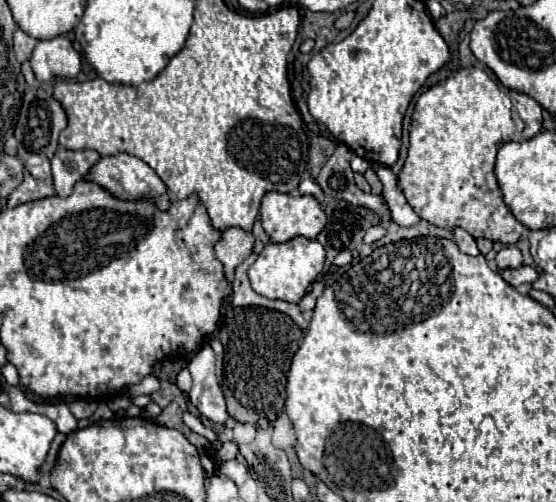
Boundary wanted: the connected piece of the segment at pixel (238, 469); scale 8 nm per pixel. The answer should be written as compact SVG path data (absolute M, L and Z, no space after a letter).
M237 459L223 462L220 466L220 470L228 478L231 478L237 486L243 484L243 482L247 480L247 468L245 468L241 462L237 462Z

